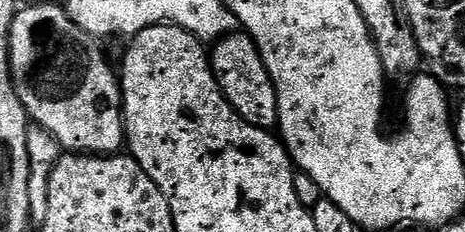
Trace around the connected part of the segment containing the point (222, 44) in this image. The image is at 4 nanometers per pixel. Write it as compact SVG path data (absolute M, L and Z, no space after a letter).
M245 33L226 35L213 44L209 52L210 67L232 109L244 121L257 127L274 129L278 126L278 102L272 77L258 52L258 46Z

